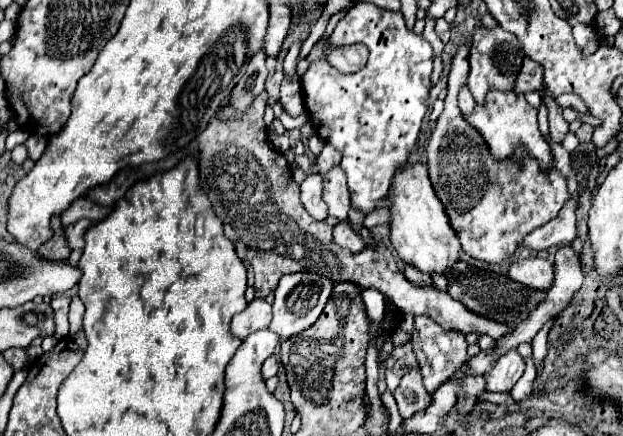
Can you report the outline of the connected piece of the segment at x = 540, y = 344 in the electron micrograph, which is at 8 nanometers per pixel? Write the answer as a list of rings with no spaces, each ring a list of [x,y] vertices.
[[[549,320],[549,322],[543,326],[543,330],[539,330],[539,334],[537,334],[535,340],[533,340],[533,360],[535,360],[537,370],[539,370],[541,362],[543,362],[543,358],[547,356],[547,334],[549,334],[553,322],[555,322],[555,320]]]

